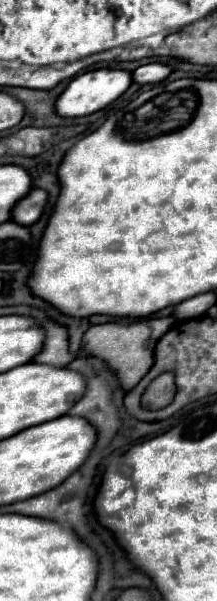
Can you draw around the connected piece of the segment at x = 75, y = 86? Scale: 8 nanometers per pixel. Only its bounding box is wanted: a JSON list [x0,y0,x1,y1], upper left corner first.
[55,69,131,117]

